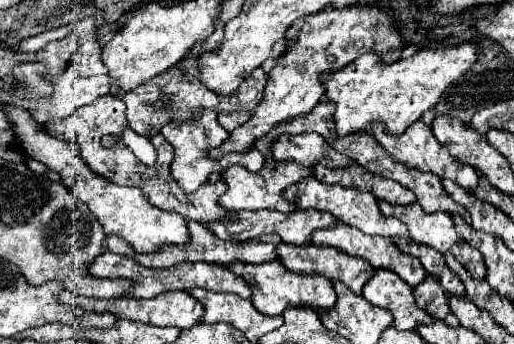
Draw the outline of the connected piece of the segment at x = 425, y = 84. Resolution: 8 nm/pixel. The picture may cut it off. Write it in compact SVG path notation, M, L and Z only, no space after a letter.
M471 41L445 47L445 49L421 49L407 59L397 63L383 63L379 55L363 55L339 71L323 73L325 95L337 105L335 123L339 137L367 131L371 123L383 121L385 131L391 135L403 133L411 123L415 123L427 109L431 109L443 91L463 77L479 59L479 47Z

